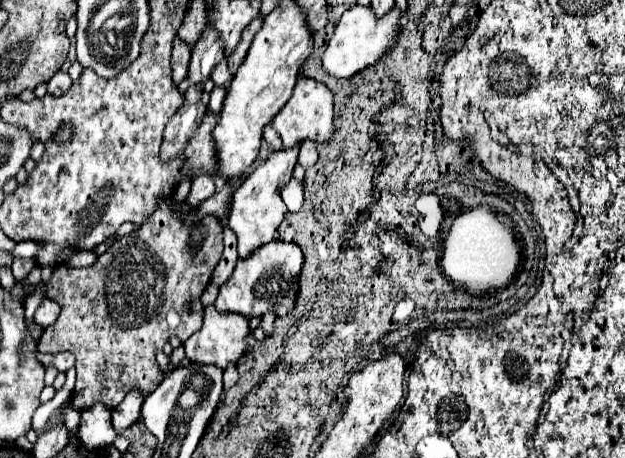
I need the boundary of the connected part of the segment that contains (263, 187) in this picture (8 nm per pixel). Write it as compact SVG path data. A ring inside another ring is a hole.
M291 147L291 149L283 149L279 153L273 153L235 191L233 209L229 215L229 227L237 235L239 259L247 259L255 249L259 249L265 243L275 239L275 233L287 215L287 207L281 199L281 187L291 179L291 173L293 173L293 167L297 161L297 153L299 153L299 147Z

